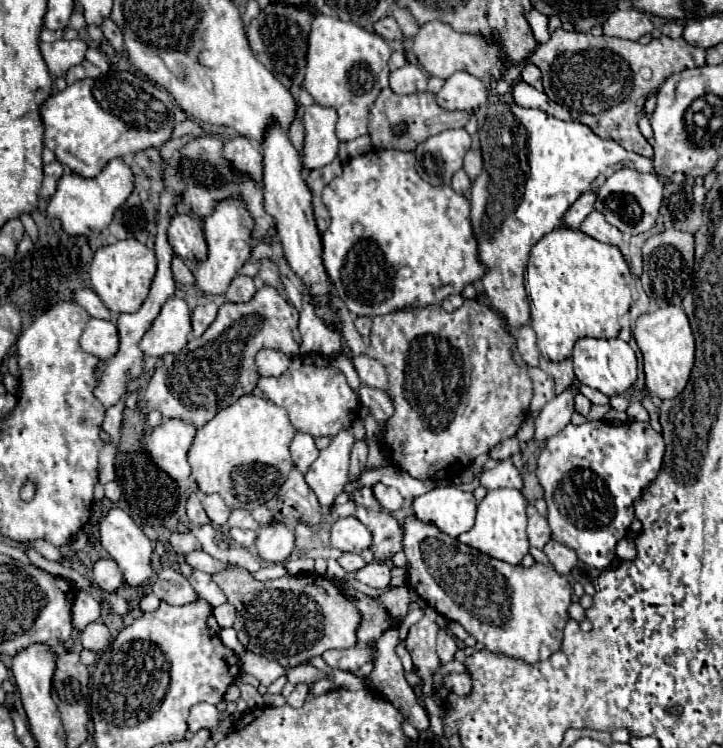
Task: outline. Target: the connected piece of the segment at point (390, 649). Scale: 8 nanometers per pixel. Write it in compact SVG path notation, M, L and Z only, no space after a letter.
M395 627L395 629L389 629L387 633L383 633L381 635L381 639L379 639L379 643L377 643L377 659L375 659L375 667L373 667L373 671L369 673L369 687L371 687L371 691L373 693L377 693L377 695L381 695L383 699L387 699L387 701L391 701L401 713L403 713L403 717L413 725L413 727L417 727L417 731L425 731L425 729L429 729L429 717L427 717L427 713L425 713L425 709L421 707L421 703L419 703L419 699L417 699L417 695L415 695L415 691L409 687L409 683L405 681L405 673L403 673L403 667L401 667L401 661L399 661L399 657L395 655L395 645L399 643L399 627Z

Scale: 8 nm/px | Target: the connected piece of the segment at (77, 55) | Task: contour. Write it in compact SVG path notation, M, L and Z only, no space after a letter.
M81 39L73 41L55 41L55 43L39 43L41 55L49 67L51 77L63 77L69 67L75 67L77 63L85 61L87 43Z

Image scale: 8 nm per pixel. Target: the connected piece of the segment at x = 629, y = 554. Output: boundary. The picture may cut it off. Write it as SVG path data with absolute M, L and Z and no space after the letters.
M625 537L617 543L617 557L623 561L633 561L637 557L637 549L631 537Z

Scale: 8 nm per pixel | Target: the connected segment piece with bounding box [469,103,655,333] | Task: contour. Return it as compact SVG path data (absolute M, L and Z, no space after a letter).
M493 103L489 105L487 119L479 129L479 141L483 151L483 171L471 187L471 225L477 239L479 263L487 267L481 277L485 295L489 297L495 313L509 331L517 331L523 325L531 323L529 297L523 287L523 273L527 267L529 253L533 245L553 229L563 227L565 211L577 201L579 195L587 191L599 190L615 171L621 167L631 167L641 173L655 173L651 157L637 155L623 149L615 141L597 137L587 125L577 121L559 121L545 111L525 109L515 103Z

